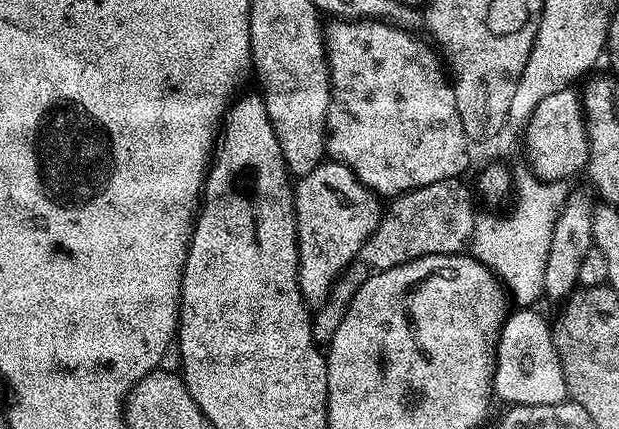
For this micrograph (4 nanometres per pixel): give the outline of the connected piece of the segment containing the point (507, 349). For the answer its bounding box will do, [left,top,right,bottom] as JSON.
[492,308,569,406]

